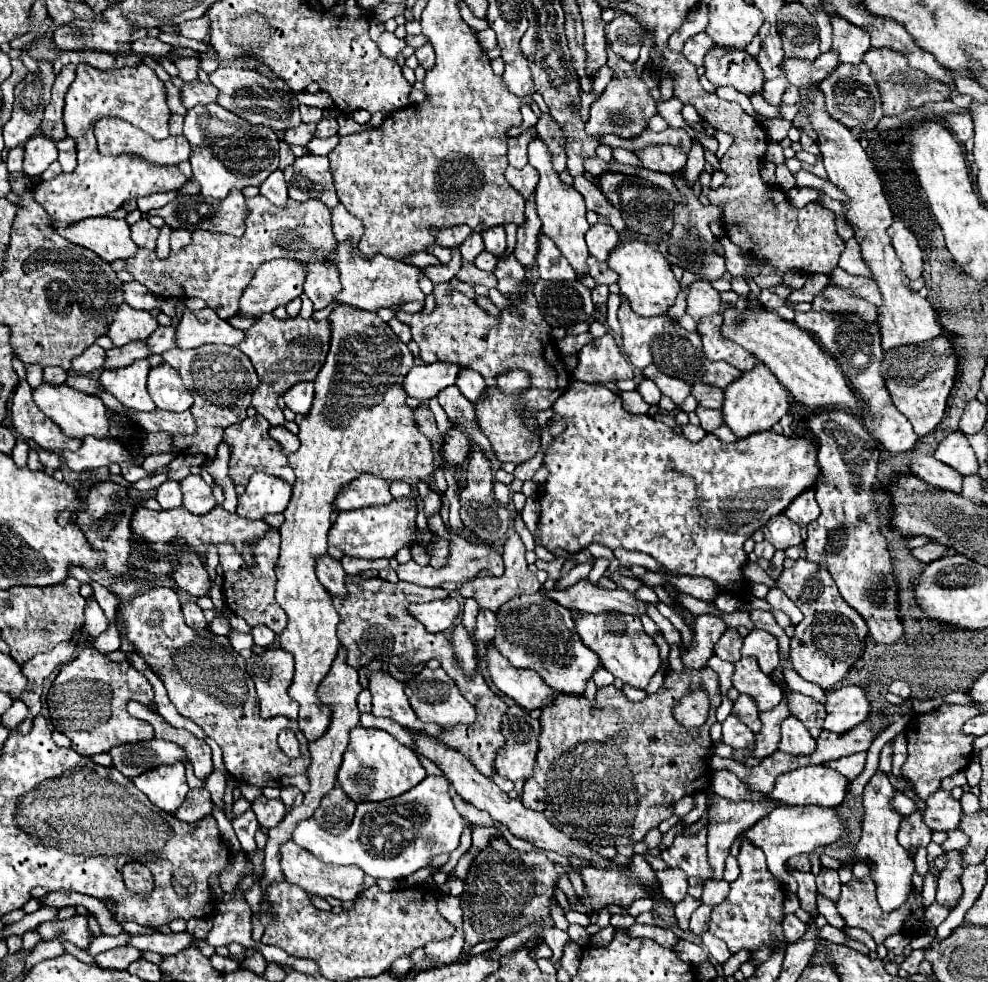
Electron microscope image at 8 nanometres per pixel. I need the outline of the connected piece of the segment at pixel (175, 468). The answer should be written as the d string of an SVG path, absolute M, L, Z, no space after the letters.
M181 455L181 457L175 457L171 463L169 463L169 479L175 479L175 481L181 481L189 475L189 469L193 465L203 465L207 461L207 457L201 457L201 455Z

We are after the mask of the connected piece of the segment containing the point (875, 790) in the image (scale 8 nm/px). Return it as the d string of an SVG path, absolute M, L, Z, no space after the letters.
M877 771L871 781L865 785L865 793L863 793L863 807L865 807L865 819L863 819L863 835L853 851L853 855L849 857L849 863L867 863L871 869L871 877L877 885L877 901L879 907L885 913L891 913L893 909L899 909L907 899L909 893L913 891L913 871L915 865L911 861L909 855L905 855L907 851L899 845L897 841L897 829L901 823L901 817L891 809L891 797L895 795L893 785L889 783L889 777L881 771Z

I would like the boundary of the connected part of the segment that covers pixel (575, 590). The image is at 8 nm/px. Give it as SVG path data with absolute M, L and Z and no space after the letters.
M581 579L573 587L567 589L551 589L547 597L559 601L567 609L577 609L581 613L603 613L603 611L619 611L619 613L633 613L643 615L645 603L639 601L633 593L623 589L599 589L589 581Z

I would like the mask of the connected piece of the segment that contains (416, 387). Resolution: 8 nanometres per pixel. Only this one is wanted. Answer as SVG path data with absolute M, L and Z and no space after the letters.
M431 363L431 365L415 365L409 375L405 377L405 391L409 393L409 397L417 397L417 399L431 399L435 395L439 395L441 389L455 385L457 381L457 373L459 373L459 365L453 363Z

